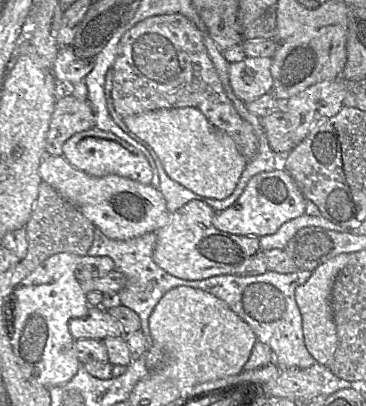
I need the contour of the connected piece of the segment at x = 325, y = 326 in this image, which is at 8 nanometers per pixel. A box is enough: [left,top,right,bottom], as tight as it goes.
[295,254,350,368]

